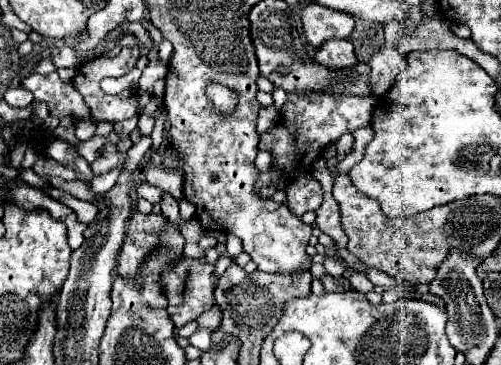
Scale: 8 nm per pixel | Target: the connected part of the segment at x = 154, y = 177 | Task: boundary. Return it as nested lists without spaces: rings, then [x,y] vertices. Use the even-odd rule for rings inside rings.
[[[148,165],[145,169],[146,181],[160,188],[163,192],[171,194],[176,200],[179,200],[183,195],[183,176],[179,173],[167,173],[164,170]]]

